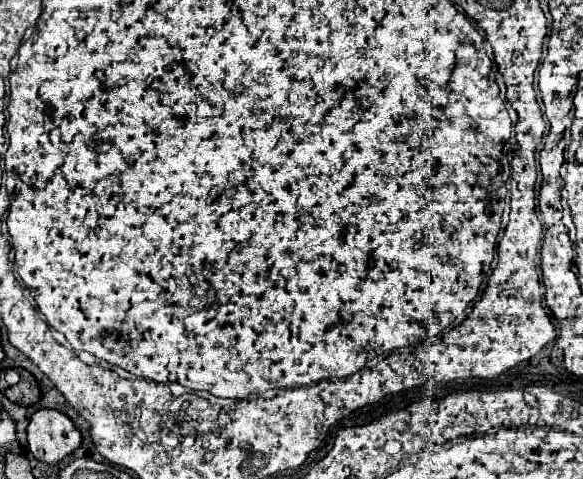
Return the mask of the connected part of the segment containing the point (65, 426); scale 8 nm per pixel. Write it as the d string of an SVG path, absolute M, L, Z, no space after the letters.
M38 409L26 427L28 451L38 461L56 463L80 447L82 435L74 423L54 409Z

